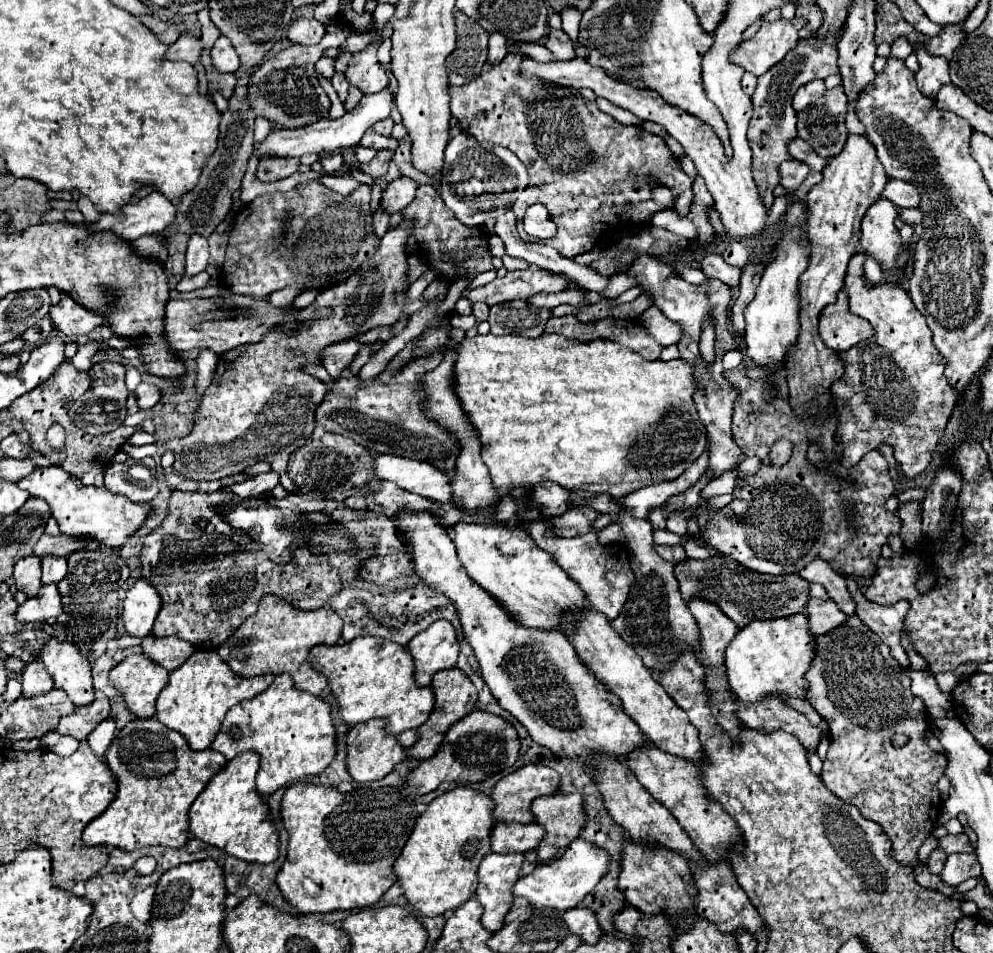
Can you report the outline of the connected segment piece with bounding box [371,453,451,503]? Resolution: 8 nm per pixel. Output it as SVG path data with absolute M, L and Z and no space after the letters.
M373 453L373 469L379 479L389 479L401 489L413 491L421 497L437 503L451 503L451 491L447 489L447 475L425 461L405 459L397 455Z

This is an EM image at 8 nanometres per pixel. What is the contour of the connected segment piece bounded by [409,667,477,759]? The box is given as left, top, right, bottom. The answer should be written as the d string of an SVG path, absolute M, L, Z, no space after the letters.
M453 667L453 669L447 669L447 671L439 671L433 675L433 681L431 681L431 689L433 689L433 695L435 695L435 705L433 705L433 713L429 715L429 719L417 727L417 733L419 733L419 739L415 741L415 745L409 749L409 755L415 757L415 759L429 759L437 747L441 745L443 737L445 737L445 731L449 729L449 725L453 725L455 721L463 719L465 715L469 715L473 709L475 709L475 703L477 703L477 691L473 687L473 683L469 681L469 677Z

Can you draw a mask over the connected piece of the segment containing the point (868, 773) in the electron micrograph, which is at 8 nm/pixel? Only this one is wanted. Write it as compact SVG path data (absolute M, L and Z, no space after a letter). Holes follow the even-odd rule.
M849 615L845 623L833 631L815 637L815 657L811 661L807 677L807 697L815 711L829 721L829 753L823 761L821 779L839 799L853 803L865 819L871 819L883 827L893 843L893 857L903 865L915 865L917 849L931 833L937 823L941 797L935 789L935 783L943 775L943 757L933 753L925 741L927 713L923 699L915 697L909 689L911 679L901 673L897 659L891 655L889 647L873 633L857 615ZM903 733L909 737L909 743L903 747L893 745L893 735Z

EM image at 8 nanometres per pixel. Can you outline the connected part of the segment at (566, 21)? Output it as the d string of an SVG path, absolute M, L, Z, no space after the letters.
M563 9L561 19L563 19L563 31L571 37L573 43L577 43L577 31L579 31L579 21L581 21L581 11Z

